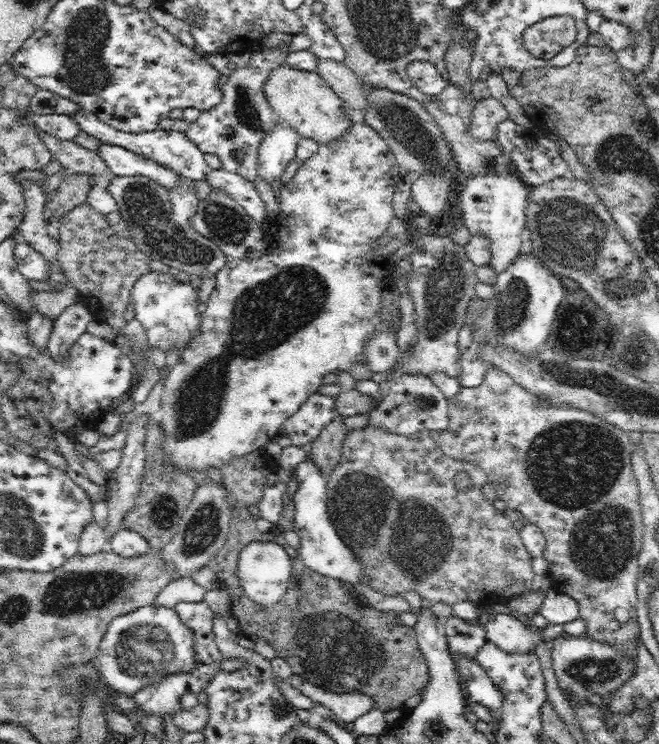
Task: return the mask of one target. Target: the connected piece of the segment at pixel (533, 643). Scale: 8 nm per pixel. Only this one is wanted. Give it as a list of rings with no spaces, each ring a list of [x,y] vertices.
[[[500,613],[490,616],[485,624],[485,633],[487,640],[504,652],[534,653],[538,642],[552,641],[562,635],[563,625],[548,623],[541,629],[530,629],[518,617]]]

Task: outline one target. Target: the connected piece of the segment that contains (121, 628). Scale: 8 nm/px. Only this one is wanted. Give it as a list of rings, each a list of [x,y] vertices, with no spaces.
[[[148,605],[117,616],[103,634],[95,664],[110,691],[134,695],[138,690],[156,684],[175,673],[196,669],[194,633],[172,608]]]

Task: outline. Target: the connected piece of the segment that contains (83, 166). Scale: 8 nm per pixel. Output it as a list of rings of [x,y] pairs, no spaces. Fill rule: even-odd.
[[[35,126],[35,129],[37,130],[37,134],[40,135],[40,141],[44,141],[44,145],[48,147],[48,150],[50,151],[51,158],[58,159],[58,162],[64,167],[69,170],[69,172],[74,172],[76,174],[87,174],[88,176],[106,176],[107,179],[112,180],[113,174],[106,166],[106,163],[104,162],[104,159],[98,155],[96,151],[88,150],[87,148],[84,148],[83,146],[80,146],[78,143],[75,143],[73,140],[61,140],[58,137],[52,137],[50,135],[47,135],[46,133],[38,130],[38,128]]]

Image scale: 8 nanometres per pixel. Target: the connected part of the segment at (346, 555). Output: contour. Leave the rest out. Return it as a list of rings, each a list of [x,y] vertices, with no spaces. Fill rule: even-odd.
[[[310,444],[302,446],[307,452],[307,459],[297,464],[295,470],[298,488],[293,496],[293,530],[300,537],[300,549],[297,550],[304,561],[304,565],[324,577],[340,579],[346,583],[363,582],[364,565],[352,548],[346,546],[336,529],[332,525],[327,509],[327,479],[322,476],[322,471],[311,459]]]

